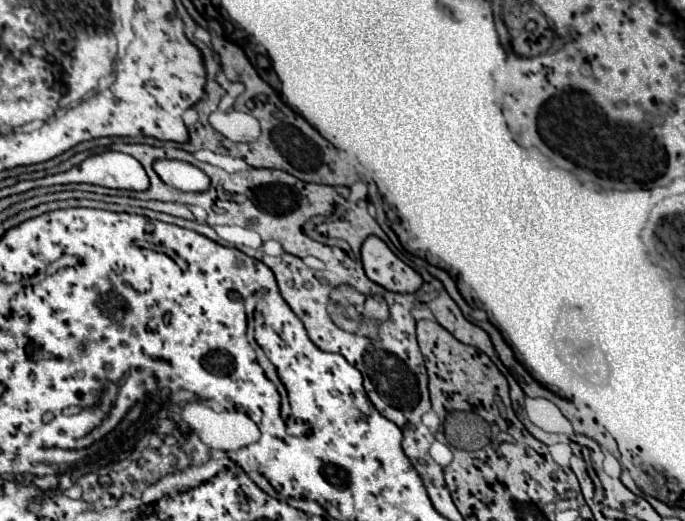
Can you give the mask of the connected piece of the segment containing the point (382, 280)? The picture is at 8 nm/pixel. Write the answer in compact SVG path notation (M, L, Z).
M368 236L362 244L362 264L368 278L392 292L416 292L424 280L404 264L378 236Z

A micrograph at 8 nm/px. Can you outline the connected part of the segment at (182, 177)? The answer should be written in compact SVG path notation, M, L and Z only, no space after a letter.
M158 160L154 170L164 184L180 192L206 192L210 188L210 178L202 170L180 160Z

